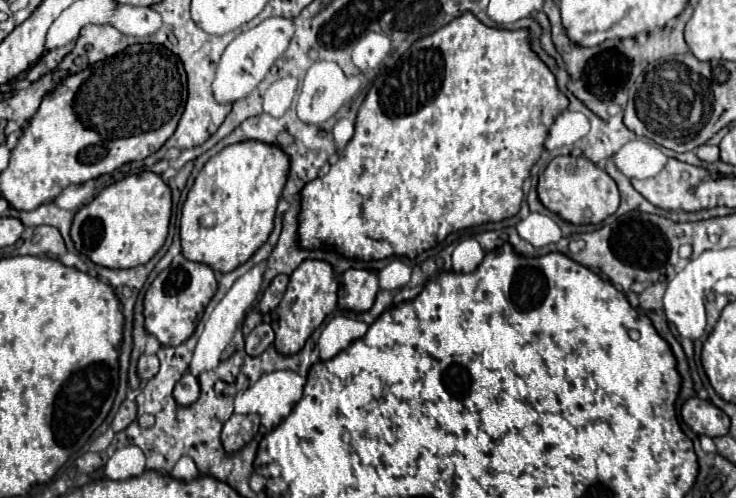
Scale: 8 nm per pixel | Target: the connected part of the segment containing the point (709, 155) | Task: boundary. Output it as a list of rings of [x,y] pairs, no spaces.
[[[702,145],[702,147],[696,151],[696,155],[698,155],[700,161],[714,163],[714,161],[718,161],[718,147],[714,147],[714,145]]]

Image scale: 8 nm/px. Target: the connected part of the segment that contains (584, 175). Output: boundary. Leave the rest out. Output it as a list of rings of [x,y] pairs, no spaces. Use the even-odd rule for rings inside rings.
[[[554,157],[540,175],[536,191],[546,209],[574,225],[600,225],[620,207],[620,193],[614,179],[586,157]]]

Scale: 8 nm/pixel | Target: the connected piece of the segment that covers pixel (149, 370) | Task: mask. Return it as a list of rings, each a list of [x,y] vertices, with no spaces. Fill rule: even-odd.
[[[142,355],[136,365],[136,373],[142,381],[150,381],[158,371],[158,359],[156,355]]]

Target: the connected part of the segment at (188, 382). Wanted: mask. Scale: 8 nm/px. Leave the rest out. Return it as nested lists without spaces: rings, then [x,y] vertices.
[[[186,373],[186,375],[176,383],[172,395],[174,395],[174,401],[176,401],[180,407],[192,405],[192,403],[198,399],[198,395],[200,395],[200,387],[198,387],[196,377],[192,377],[192,375]]]

